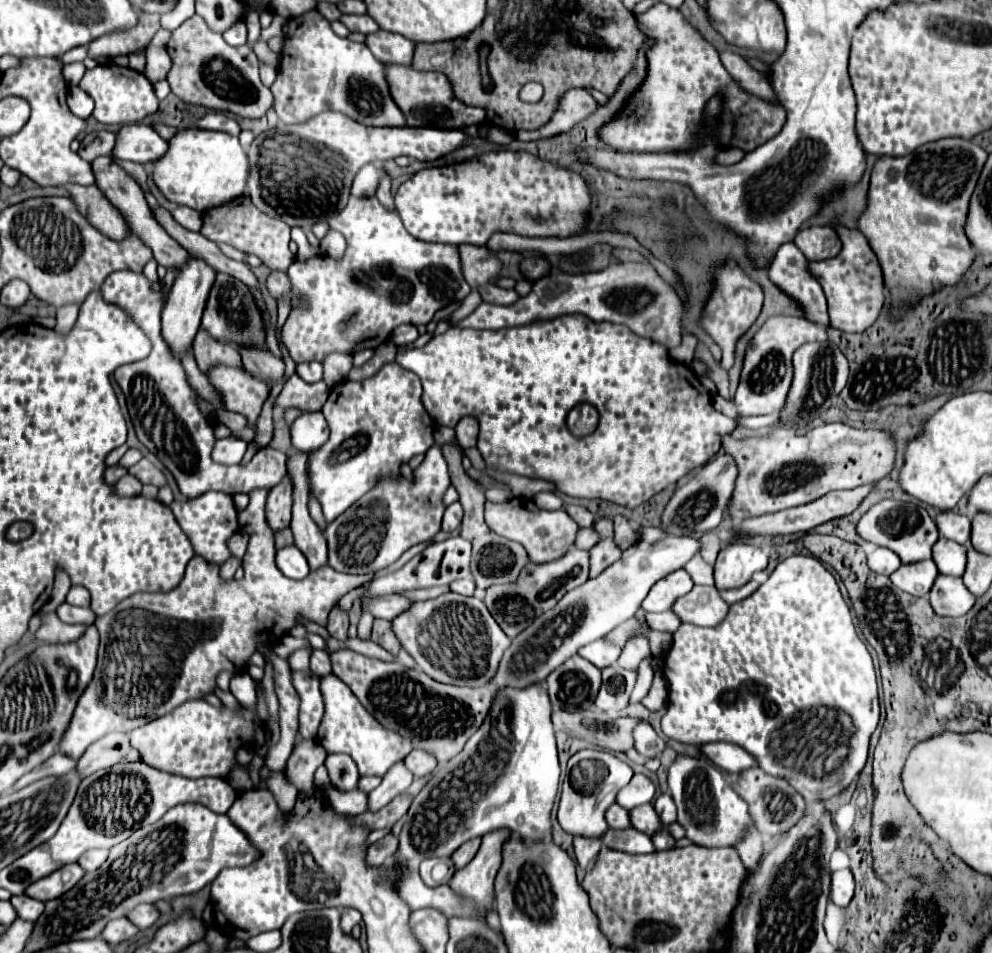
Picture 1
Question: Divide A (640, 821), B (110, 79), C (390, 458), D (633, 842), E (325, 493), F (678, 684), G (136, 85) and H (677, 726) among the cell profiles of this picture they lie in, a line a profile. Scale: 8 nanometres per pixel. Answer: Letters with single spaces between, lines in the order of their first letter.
A
B G
C E
D
F H

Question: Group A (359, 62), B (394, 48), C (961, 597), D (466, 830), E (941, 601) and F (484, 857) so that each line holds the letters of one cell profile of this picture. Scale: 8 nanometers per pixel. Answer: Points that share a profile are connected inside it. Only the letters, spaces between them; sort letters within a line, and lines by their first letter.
A
B
C E
D
F

